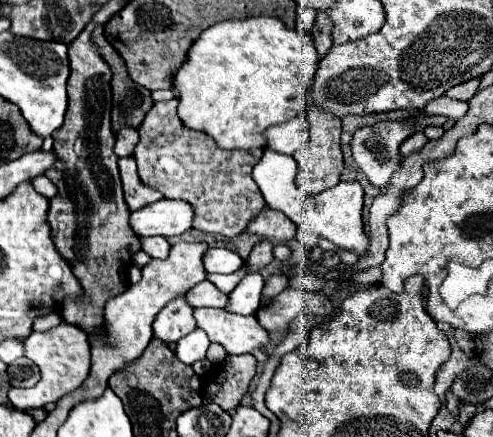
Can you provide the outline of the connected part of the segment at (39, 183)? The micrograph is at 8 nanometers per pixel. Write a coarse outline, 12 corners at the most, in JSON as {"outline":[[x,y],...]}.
{"outline":[[45,175],[31,179],[41,195],[47,199],[55,195],[55,187]]}

